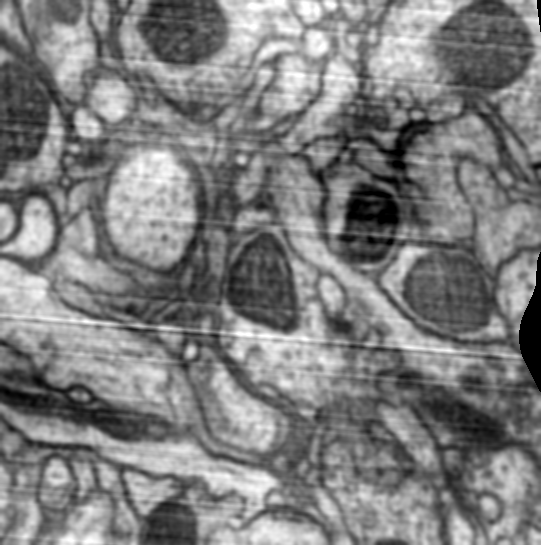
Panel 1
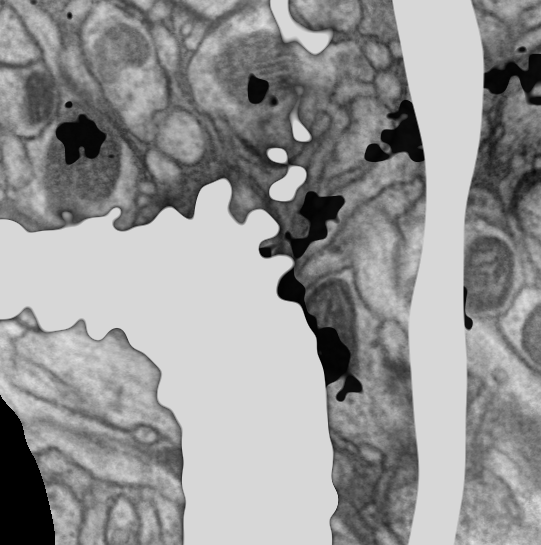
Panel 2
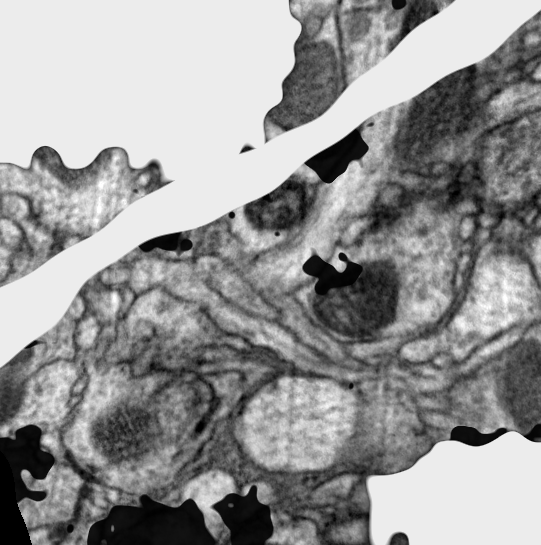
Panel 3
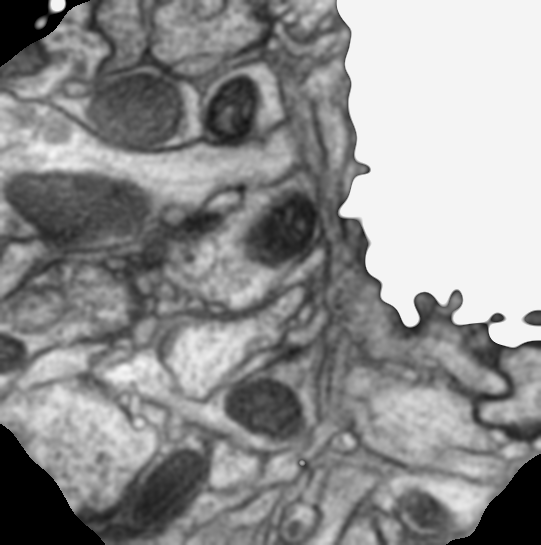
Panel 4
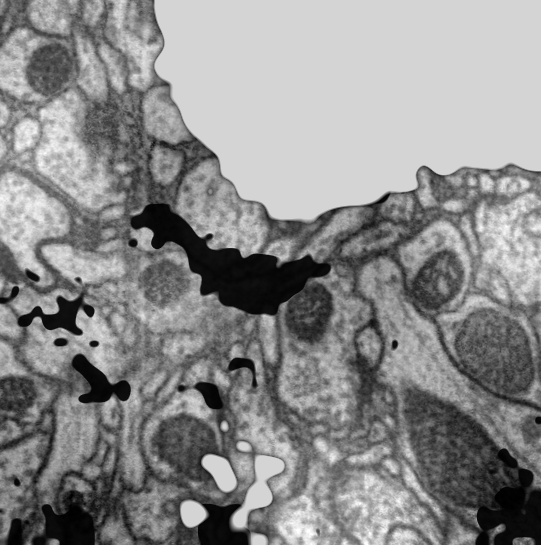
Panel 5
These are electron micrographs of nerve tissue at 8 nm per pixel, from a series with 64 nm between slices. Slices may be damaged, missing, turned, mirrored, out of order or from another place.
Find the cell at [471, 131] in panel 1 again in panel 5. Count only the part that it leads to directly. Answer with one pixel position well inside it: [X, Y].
[528, 264]

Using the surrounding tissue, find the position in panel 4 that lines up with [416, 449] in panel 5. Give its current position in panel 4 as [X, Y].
[116, 234]

